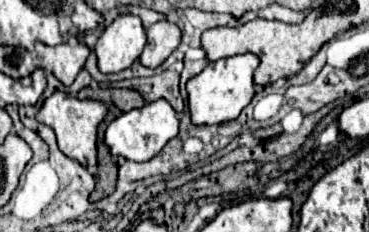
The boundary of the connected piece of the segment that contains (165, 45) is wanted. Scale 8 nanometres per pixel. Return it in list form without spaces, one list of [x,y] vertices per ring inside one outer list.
[[[161,20],[147,30],[147,44],[145,50],[139,58],[139,62],[147,68],[157,68],[159,64],[165,62],[165,58],[181,44],[181,30],[167,22]]]

